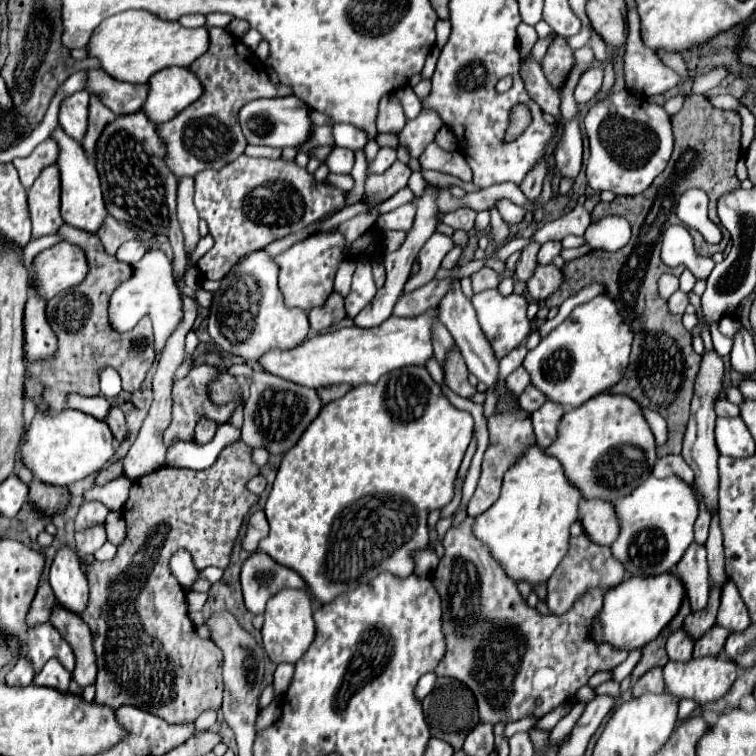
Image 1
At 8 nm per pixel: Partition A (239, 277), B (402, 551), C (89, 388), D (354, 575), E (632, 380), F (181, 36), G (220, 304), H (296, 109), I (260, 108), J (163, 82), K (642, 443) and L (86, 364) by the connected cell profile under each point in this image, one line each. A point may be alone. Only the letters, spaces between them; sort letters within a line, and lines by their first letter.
A G
B D
C L
E
F
H I
J
K

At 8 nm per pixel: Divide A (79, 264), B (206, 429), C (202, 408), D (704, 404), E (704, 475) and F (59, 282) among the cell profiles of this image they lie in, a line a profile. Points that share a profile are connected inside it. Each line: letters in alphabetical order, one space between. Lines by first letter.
A F
B
C
D E

